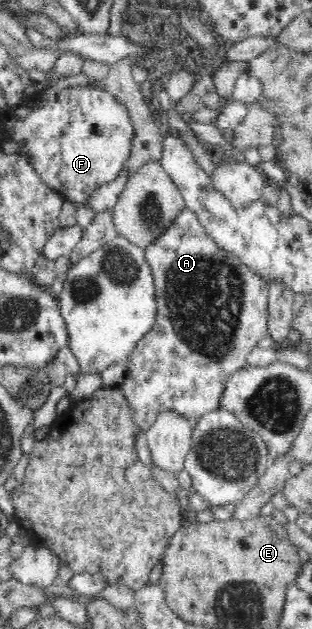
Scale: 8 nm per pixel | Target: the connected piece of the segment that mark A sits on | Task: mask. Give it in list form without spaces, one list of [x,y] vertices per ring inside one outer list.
[[[185,207],[182,209],[172,221],[168,223],[168,226],[164,227],[160,234],[156,235],[145,247],[145,258],[149,263],[154,277],[156,302],[158,305],[158,314],[156,314],[156,326],[139,340],[139,343],[134,347],[132,354],[126,362],[127,372],[125,379],[120,385],[124,397],[131,402],[131,406],[134,408],[136,414],[136,425],[138,425],[142,431],[145,431],[158,417],[161,411],[164,410],[176,410],[177,414],[184,414],[184,417],[194,422],[198,417],[204,416],[212,410],[217,410],[220,407],[220,395],[222,394],[224,383],[226,379],[240,367],[246,366],[247,356],[249,352],[257,346],[257,343],[267,336],[266,321],[268,314],[268,297],[269,287],[258,276],[246,269],[246,266],[242,265],[233,254],[226,253],[225,250],[220,250],[213,242],[212,239],[206,234],[204,227],[200,224],[196,214],[192,210]]]

